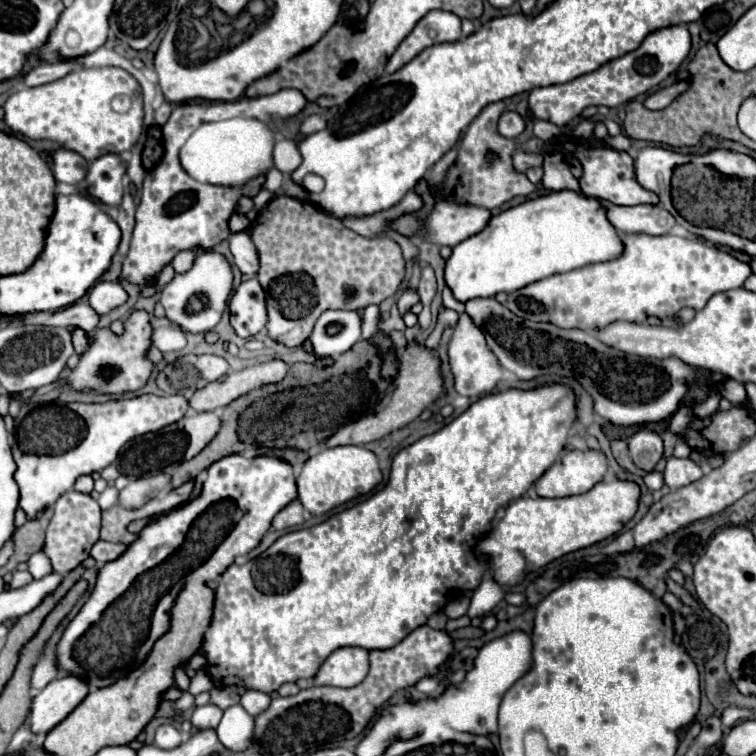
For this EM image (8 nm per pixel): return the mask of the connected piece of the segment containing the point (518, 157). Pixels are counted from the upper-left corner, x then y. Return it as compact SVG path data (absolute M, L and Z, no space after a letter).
M518 150L514 154L514 168L518 172L526 172L528 168L534 168L534 166L542 166L540 154L532 154L532 152L526 152L526 150Z

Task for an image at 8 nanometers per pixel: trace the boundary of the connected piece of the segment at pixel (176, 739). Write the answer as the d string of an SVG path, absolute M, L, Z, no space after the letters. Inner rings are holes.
M162 724L158 730L156 730L156 738L154 738L154 744L162 750L172 750L176 748L178 744L182 742L182 734L176 726L172 724Z

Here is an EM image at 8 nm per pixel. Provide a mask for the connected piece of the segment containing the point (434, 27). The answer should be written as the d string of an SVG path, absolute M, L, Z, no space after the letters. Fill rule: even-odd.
M430 10L412 32L400 42L396 52L386 62L386 72L396 72L408 60L412 60L418 52L432 44L454 42L460 38L460 18L446 10Z

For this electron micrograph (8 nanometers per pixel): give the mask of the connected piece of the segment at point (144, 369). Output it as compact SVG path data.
M134 312L128 322L124 324L124 334L114 336L110 328L96 330L94 344L80 356L80 362L74 370L64 370L60 380L70 384L74 390L94 390L94 392L106 392L106 394L122 394L142 388L154 364L146 360L146 350L150 348L152 340L152 326L150 326L150 314L146 312Z

